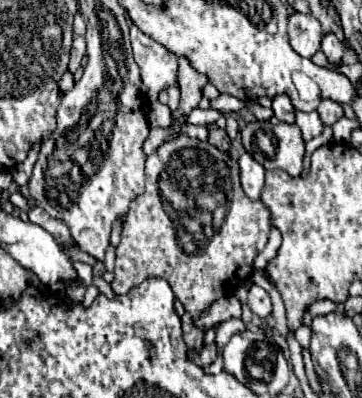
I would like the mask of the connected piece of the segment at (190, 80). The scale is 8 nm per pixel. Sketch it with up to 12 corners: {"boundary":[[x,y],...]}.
{"boundary":[[178,58],[178,85],[182,91],[174,119],[178,123],[198,107],[208,79]]}

